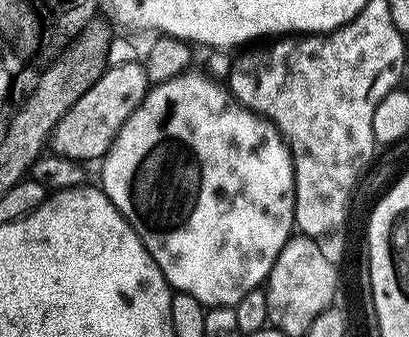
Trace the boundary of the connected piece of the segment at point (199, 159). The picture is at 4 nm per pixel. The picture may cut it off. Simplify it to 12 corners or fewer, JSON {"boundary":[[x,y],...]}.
{"boundary":[[222,81],[152,85],[99,187],[232,308],[294,235],[293,154]]}

